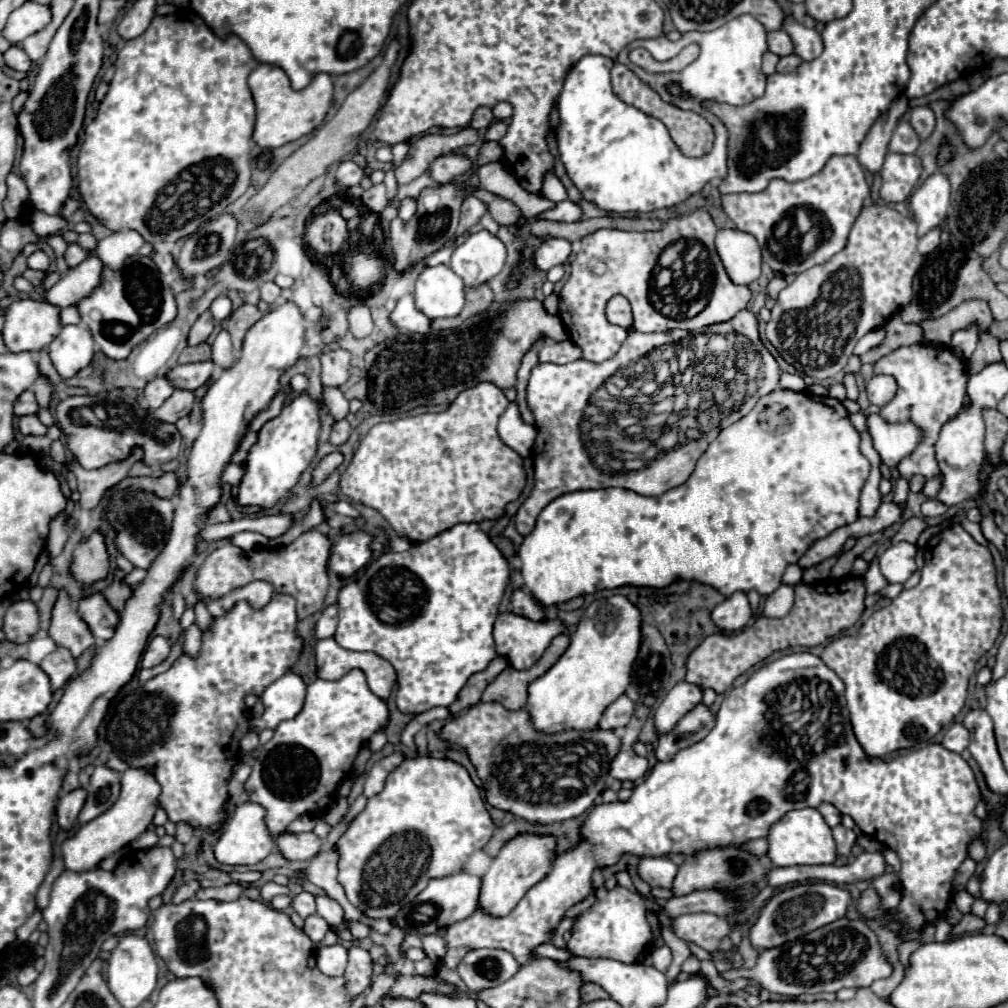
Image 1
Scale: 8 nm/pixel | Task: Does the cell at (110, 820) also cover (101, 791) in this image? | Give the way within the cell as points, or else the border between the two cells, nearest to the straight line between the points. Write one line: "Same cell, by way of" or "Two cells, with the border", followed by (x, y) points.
Two cells, with the border (77, 825), (93, 821), (93, 819), (99, 817), (101, 813), (108, 811), (115, 804), (121, 790), (120, 776)

